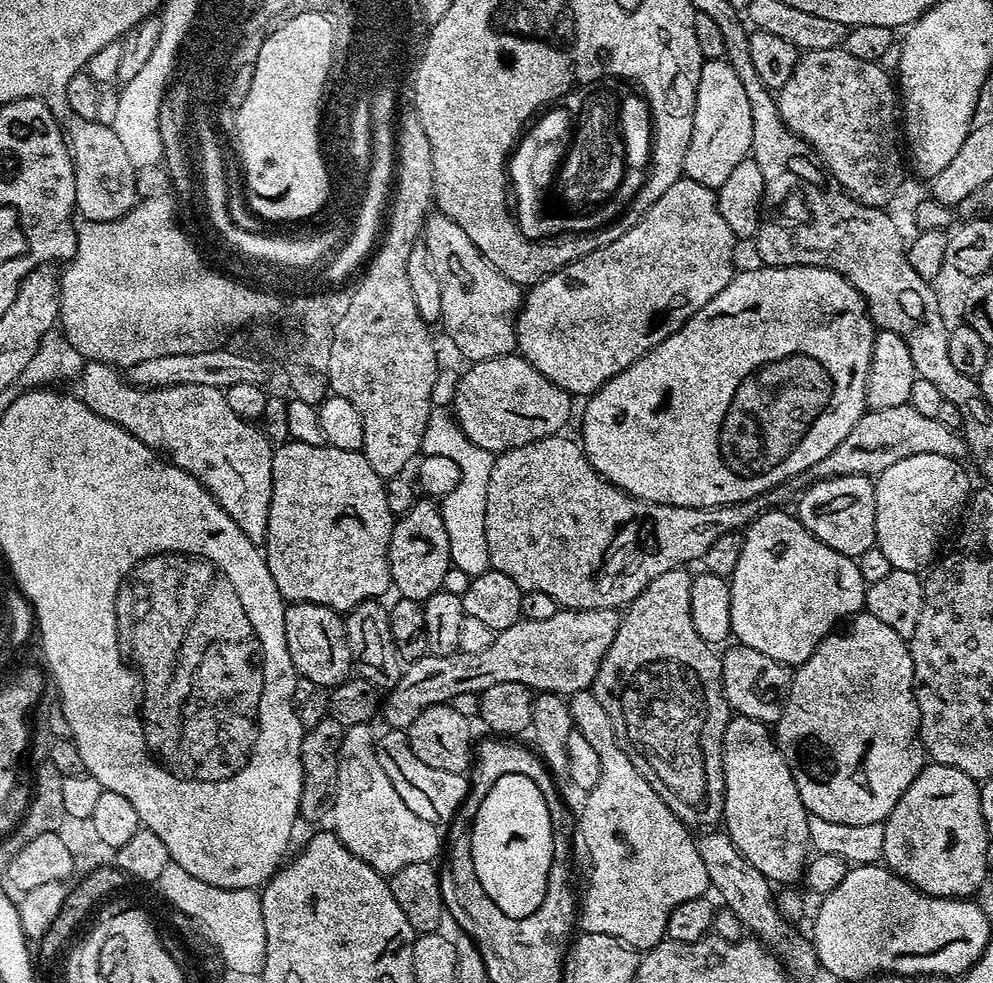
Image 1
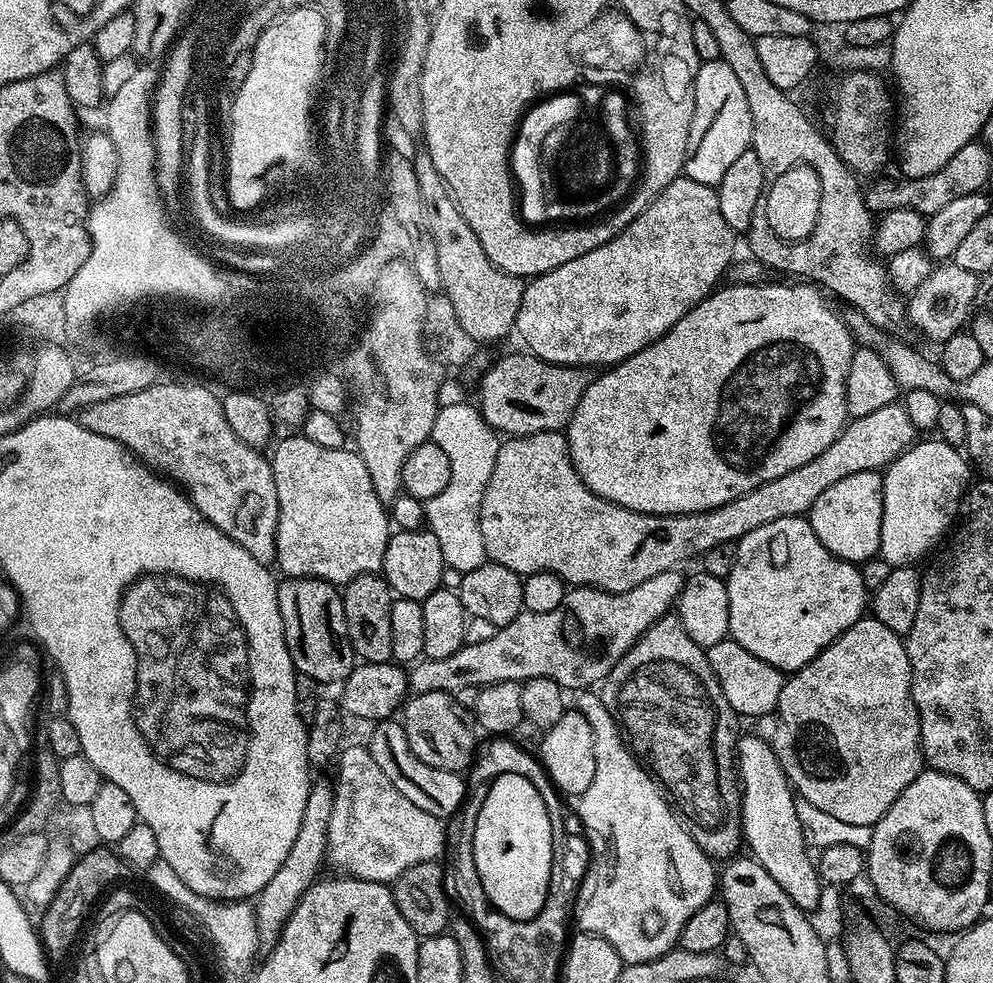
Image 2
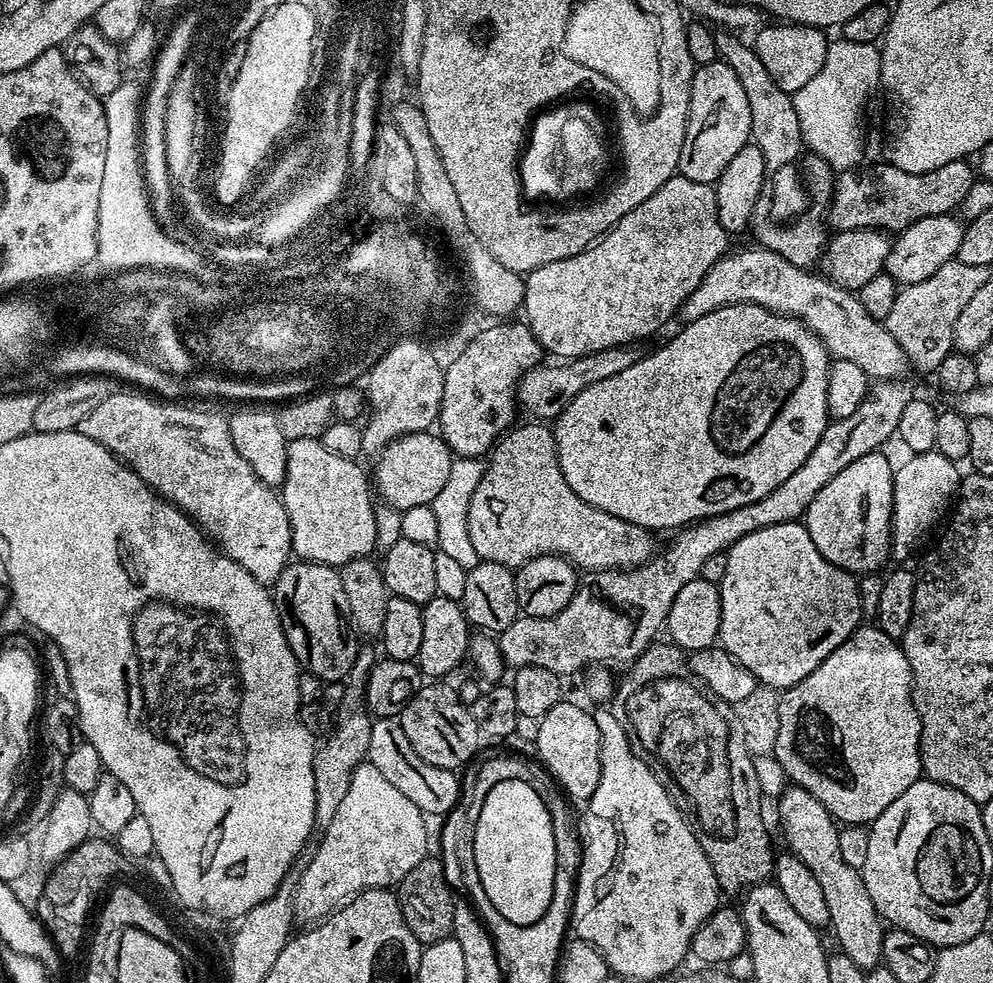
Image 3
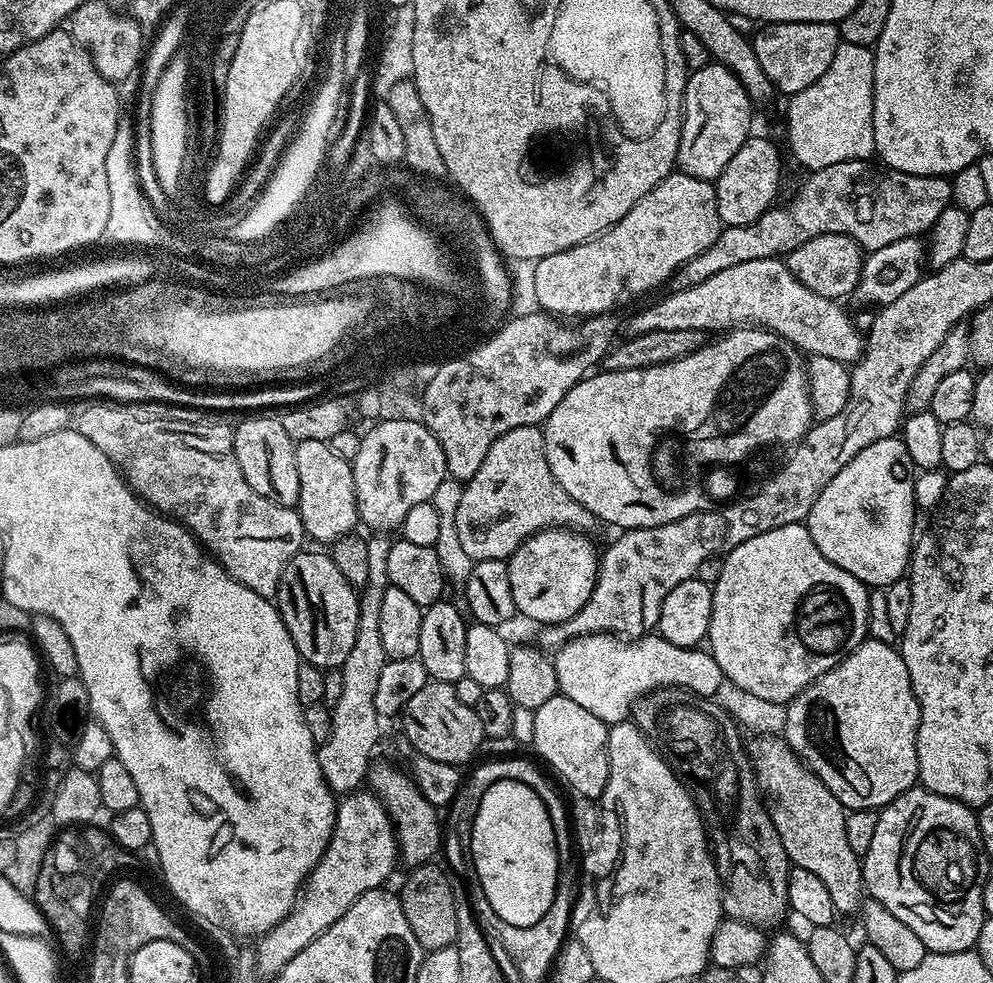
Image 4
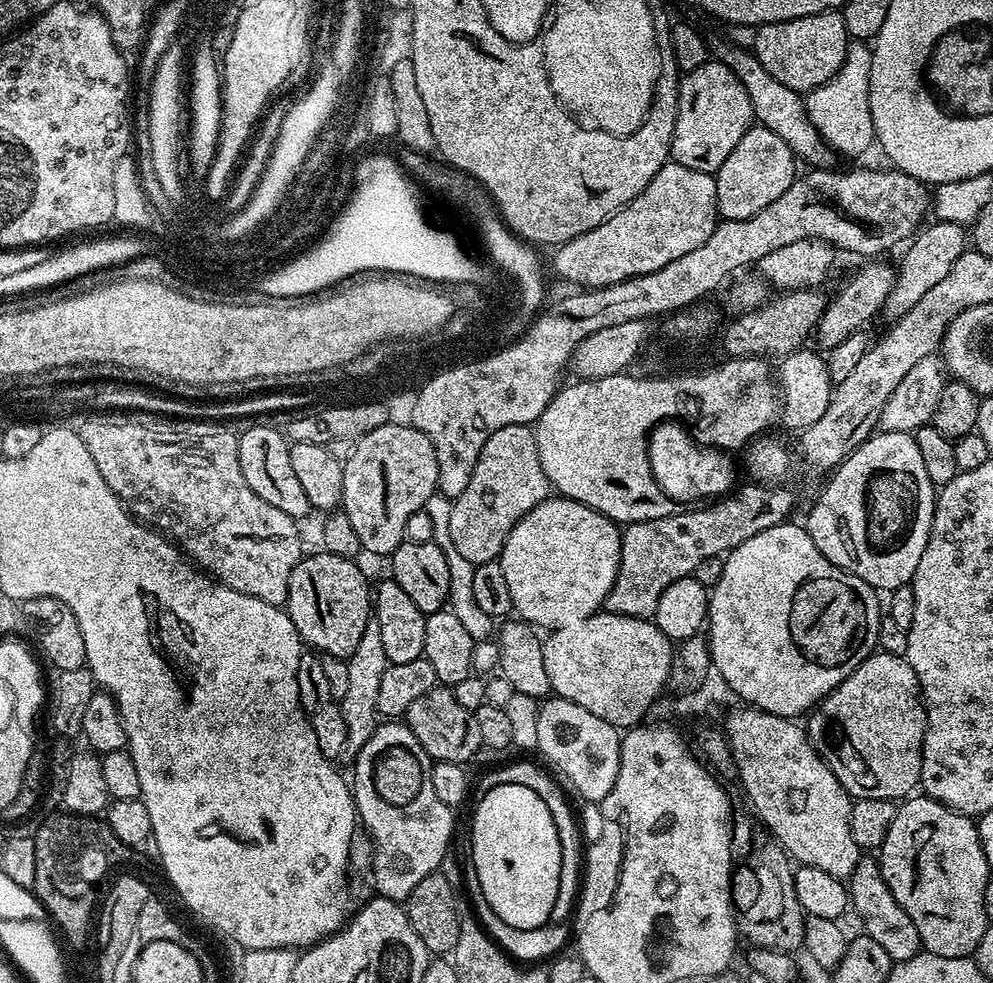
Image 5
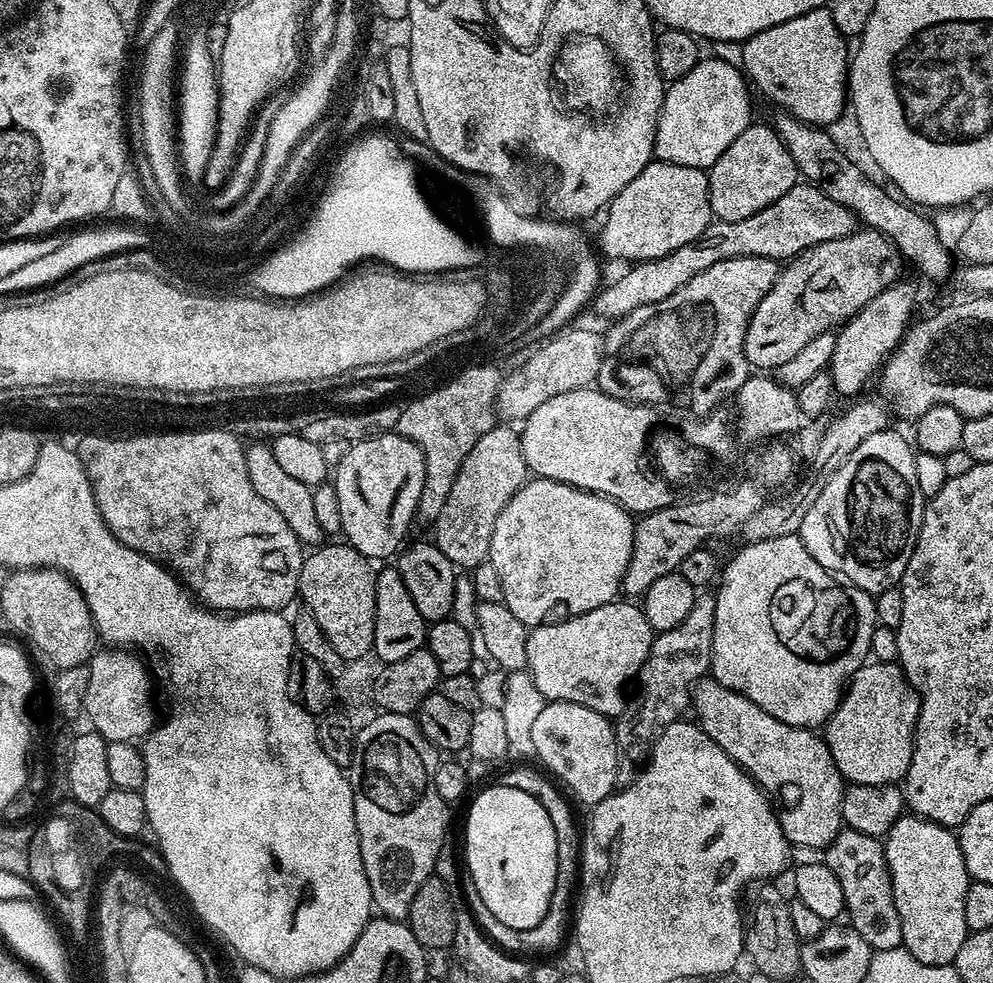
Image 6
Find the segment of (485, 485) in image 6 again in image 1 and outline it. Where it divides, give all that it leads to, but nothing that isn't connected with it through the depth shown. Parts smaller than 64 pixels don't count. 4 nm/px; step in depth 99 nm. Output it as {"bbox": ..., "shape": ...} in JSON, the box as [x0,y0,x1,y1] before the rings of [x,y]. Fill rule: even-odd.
{"bbox":[485,403,969,609],"shape":[[[907,403],[902,406],[889,406],[887,410],[865,411],[864,416],[854,426],[854,430],[850,430],[850,434],[846,434],[846,438],[842,438],[842,442],[838,442],[838,446],[830,450],[830,454],[826,454],[826,458],[815,464],[810,472],[816,480],[829,480],[831,476],[875,478],[890,466],[894,466],[894,462],[902,462],[902,458],[910,458],[914,454],[942,454],[952,460],[963,461],[969,455],[969,451],[963,435],[957,429],[944,426],[934,416],[918,414],[918,410],[914,410],[914,406]],[[564,434],[547,436],[541,440],[526,442],[526,446],[518,446],[517,448],[511,448],[510,450],[501,452],[495,457],[493,470],[490,473],[490,482],[486,489],[485,522],[486,543],[489,547],[489,562],[491,567],[512,578],[523,593],[541,592],[542,594],[550,594],[550,598],[554,598],[561,609],[623,609],[625,606],[631,605],[632,600],[638,598],[638,594],[642,594],[642,590],[646,590],[646,586],[650,586],[650,582],[654,582],[654,578],[666,574],[666,570],[688,566],[691,560],[699,561],[703,558],[706,550],[710,550],[710,545],[717,538],[722,538],[722,534],[730,534],[731,532],[740,532],[747,529],[748,525],[753,524],[763,512],[771,512],[779,509],[781,506],[787,505],[784,504],[788,500],[789,485],[787,483],[779,484],[777,488],[771,488],[769,492],[763,492],[749,500],[743,500],[741,504],[719,504],[713,508],[683,508],[682,506],[655,504],[654,502],[639,500],[628,492],[624,492],[618,486],[614,486],[606,478],[602,478],[598,474],[598,470],[594,470],[594,466],[590,466],[583,447],[575,439],[572,439],[573,441],[567,440],[566,437],[567,435]]]}

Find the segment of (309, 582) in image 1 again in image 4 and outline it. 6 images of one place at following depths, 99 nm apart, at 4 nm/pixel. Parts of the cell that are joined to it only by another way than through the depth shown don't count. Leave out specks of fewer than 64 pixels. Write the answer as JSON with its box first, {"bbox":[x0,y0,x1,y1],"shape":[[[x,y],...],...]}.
{"bbox":[296,441,358,545],"shape":[[[302,441],[296,446],[296,461],[298,462],[298,486],[300,487],[300,497],[296,503],[296,508],[300,513],[304,523],[305,533],[316,540],[321,540],[321,545],[331,545],[334,540],[341,540],[343,536],[349,535],[353,531],[352,527],[357,527],[358,517],[356,515],[356,491],[354,490],[354,474],[352,465],[336,453],[331,443],[322,441]]]}

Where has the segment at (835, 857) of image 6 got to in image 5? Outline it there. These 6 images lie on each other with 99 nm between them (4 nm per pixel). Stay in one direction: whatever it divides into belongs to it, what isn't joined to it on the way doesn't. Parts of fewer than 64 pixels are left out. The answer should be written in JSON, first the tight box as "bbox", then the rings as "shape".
{"bbox":[846,859,921,962],"shape":[[[857,859],[851,876],[847,877],[846,887],[851,911],[856,911],[856,916],[864,927],[861,928],[863,935],[874,938],[874,942],[878,942],[878,946],[882,946],[882,950],[890,954],[893,962],[909,960],[921,951],[920,939],[914,930],[914,924],[910,922],[906,910],[902,910],[902,906],[898,906],[898,902],[890,894],[875,859]]]}

